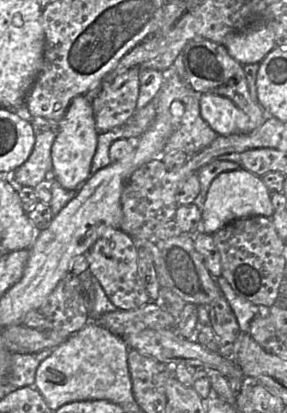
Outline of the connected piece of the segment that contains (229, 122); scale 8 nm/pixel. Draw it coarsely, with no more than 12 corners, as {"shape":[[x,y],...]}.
{"shape":[[202,94],[200,114],[217,135],[247,133],[226,97]]}

